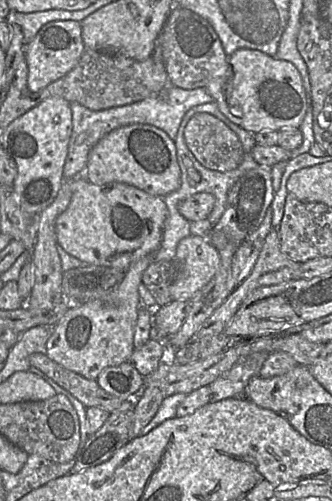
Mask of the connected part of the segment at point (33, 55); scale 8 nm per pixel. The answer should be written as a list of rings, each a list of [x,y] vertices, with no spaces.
[[[56,20],[45,24],[28,46],[24,45],[28,67],[27,86],[32,93],[62,78],[79,62],[86,51],[82,40],[81,23],[73,20]]]

